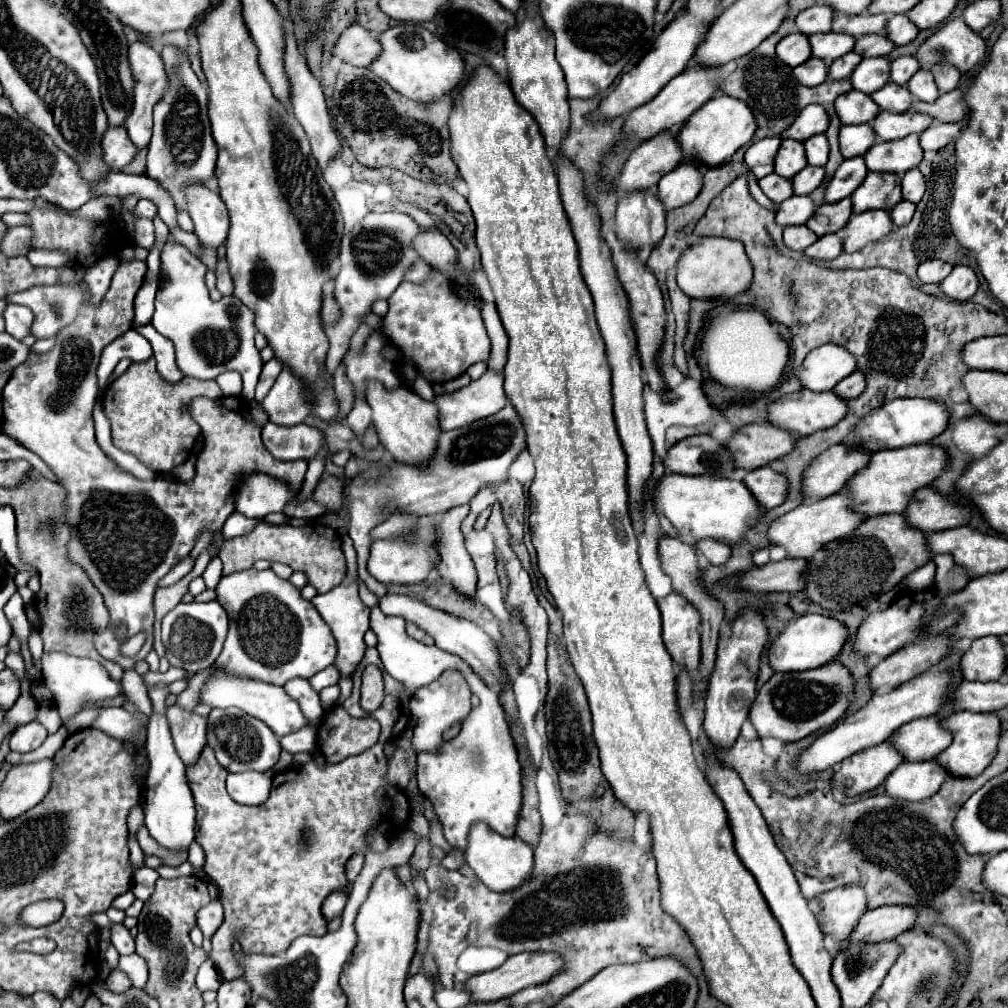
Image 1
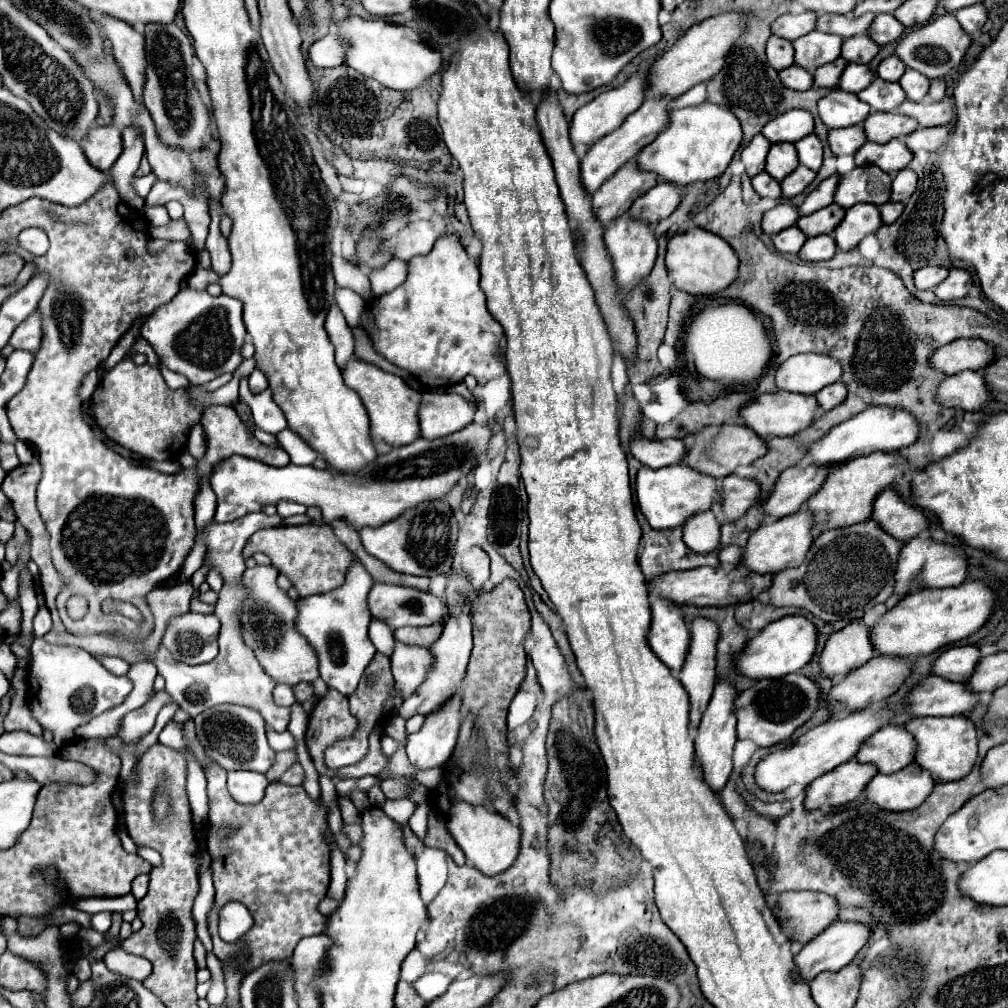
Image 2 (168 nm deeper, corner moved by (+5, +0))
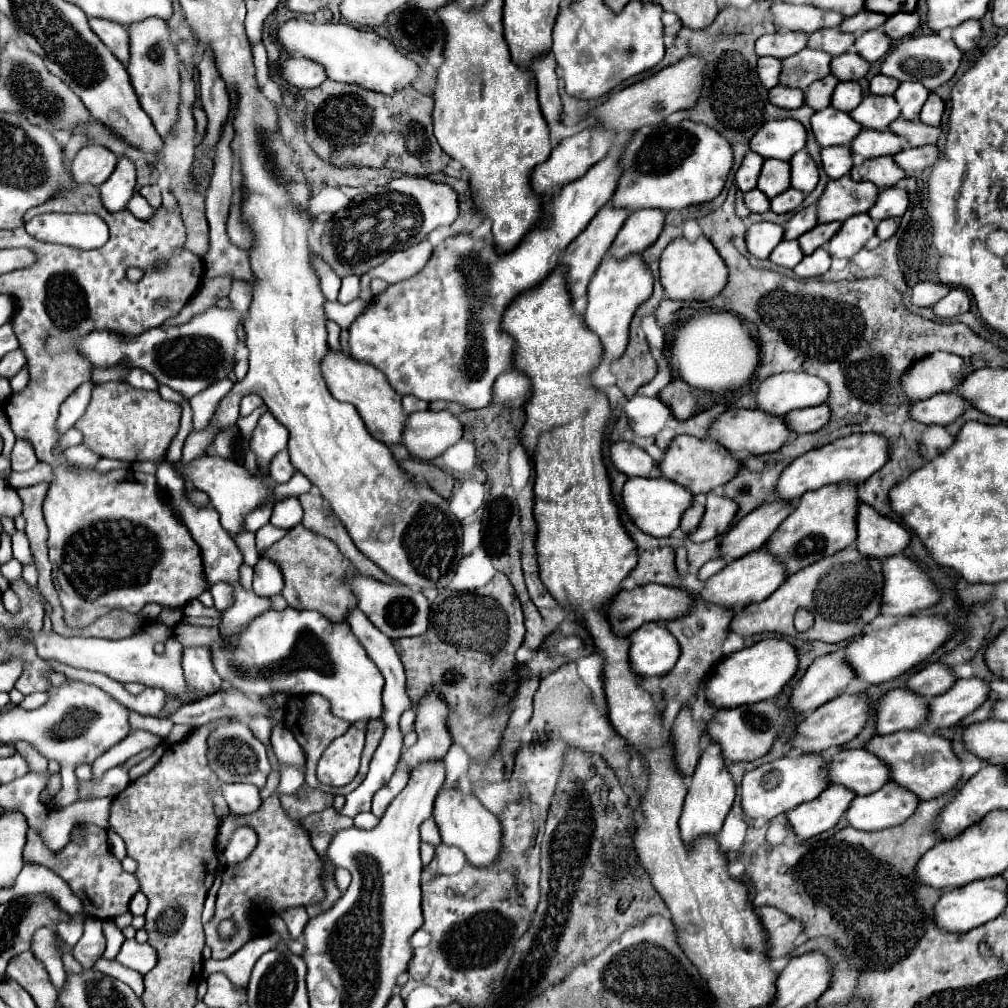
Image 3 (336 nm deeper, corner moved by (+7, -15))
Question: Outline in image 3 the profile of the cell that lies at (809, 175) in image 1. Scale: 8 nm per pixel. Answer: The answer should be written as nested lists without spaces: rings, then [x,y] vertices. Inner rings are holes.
[[[790,187],[788,191],[784,191],[784,193],[780,193],[778,197],[772,199],[772,203],[770,203],[772,207],[770,209],[774,213],[788,213],[788,211],[798,209],[802,201],[804,201],[804,193],[798,191],[798,189],[794,189],[794,187]]]

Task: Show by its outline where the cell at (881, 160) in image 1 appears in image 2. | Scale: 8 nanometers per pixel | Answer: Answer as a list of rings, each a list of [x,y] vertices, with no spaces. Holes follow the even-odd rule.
[[[898,138],[890,140],[888,144],[874,144],[866,142],[858,152],[856,152],[856,166],[864,164],[874,164],[882,168],[884,172],[898,172],[910,164],[914,158],[912,152],[908,152],[906,144]]]

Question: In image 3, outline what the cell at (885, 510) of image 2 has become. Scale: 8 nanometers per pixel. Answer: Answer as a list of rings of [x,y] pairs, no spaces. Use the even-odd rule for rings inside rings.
[[[862,503],[858,509],[858,551],[868,557],[886,559],[902,553],[910,543],[910,533],[890,517],[880,515],[870,505]]]

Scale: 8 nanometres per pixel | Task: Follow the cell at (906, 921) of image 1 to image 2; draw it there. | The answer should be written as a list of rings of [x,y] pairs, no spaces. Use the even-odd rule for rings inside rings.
[[[832,922],[826,930],[822,930],[808,944],[804,944],[802,950],[794,956],[798,978],[804,980],[804,982],[810,982],[820,972],[838,972],[840,968],[844,968],[846,964],[850,964],[854,960],[854,956],[868,942],[868,938],[870,938],[870,930],[864,924],[856,924],[856,922]]]

